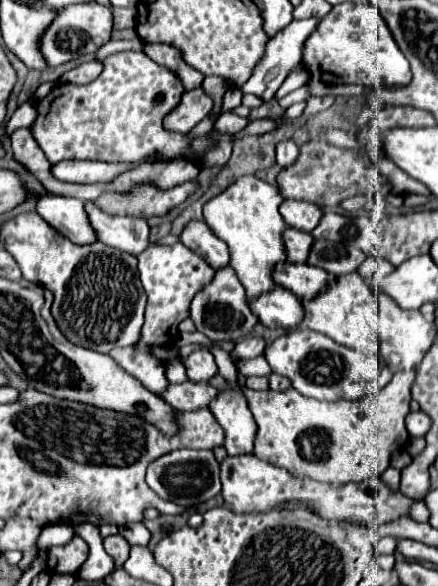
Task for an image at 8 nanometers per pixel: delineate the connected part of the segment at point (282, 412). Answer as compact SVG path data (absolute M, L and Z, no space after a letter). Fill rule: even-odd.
M396 372L384 394L372 400L320 402L296 390L250 390L240 388L258 424L254 454L274 466L286 468L296 478L312 478L328 484L364 482L380 476L400 444L408 442L404 418L410 412L410 386L414 372ZM360 410L360 414L356 414Z

